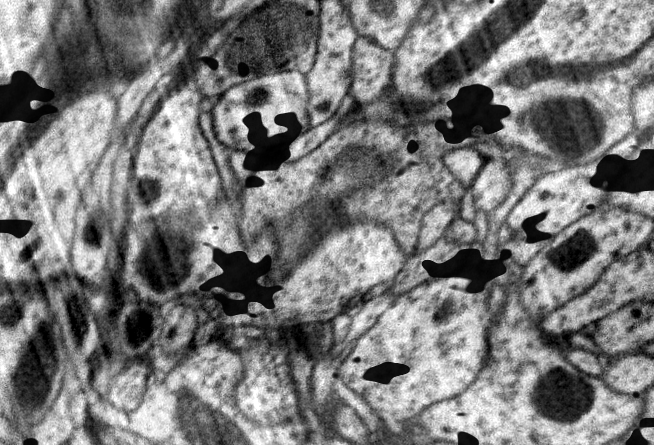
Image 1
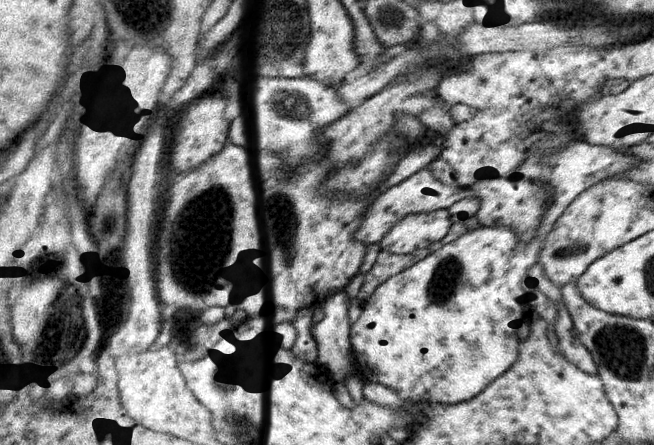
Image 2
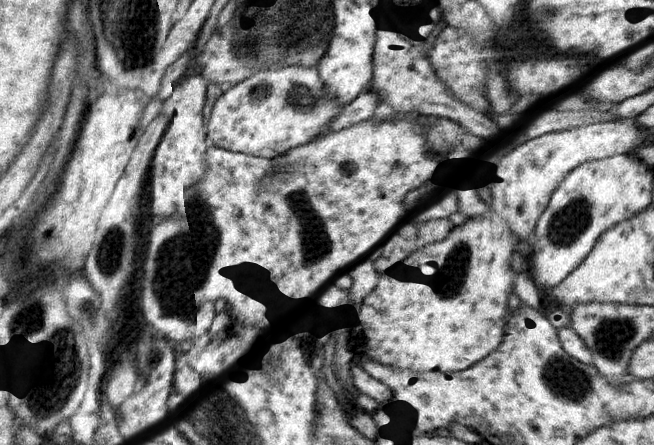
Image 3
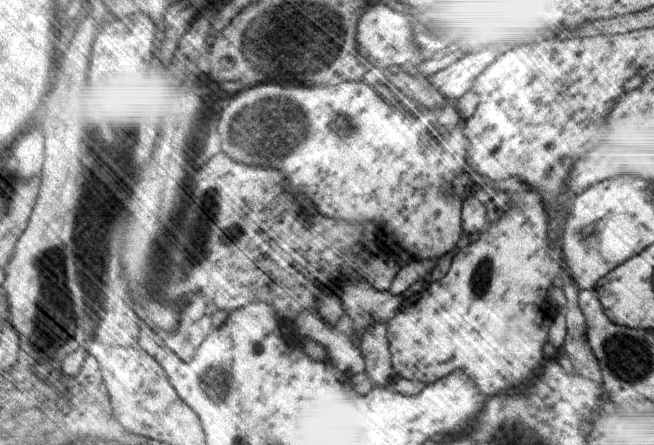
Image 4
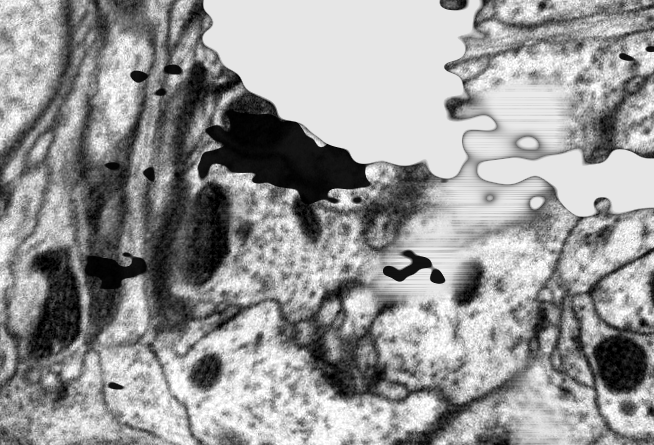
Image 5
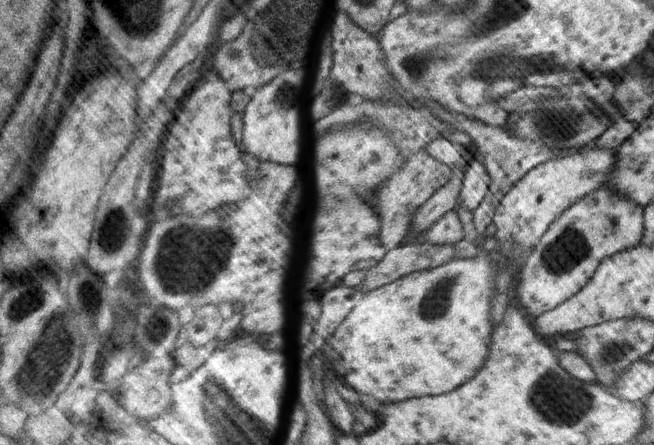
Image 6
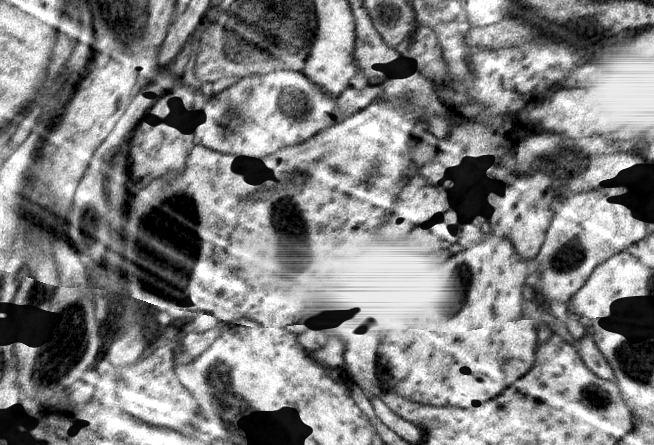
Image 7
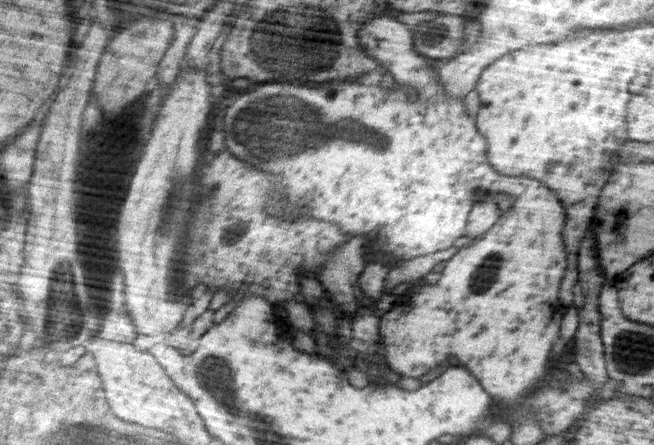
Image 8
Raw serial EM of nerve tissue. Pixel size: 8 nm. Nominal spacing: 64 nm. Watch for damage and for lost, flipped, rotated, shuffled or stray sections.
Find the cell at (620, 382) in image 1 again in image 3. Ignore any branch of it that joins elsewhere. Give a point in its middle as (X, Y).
(652, 359)

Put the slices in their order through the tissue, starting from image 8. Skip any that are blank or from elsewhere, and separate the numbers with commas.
8, 4, 5, 2, 7, 3, 6, 1

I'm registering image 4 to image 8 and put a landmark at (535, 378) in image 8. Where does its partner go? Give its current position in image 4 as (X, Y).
(536, 382)

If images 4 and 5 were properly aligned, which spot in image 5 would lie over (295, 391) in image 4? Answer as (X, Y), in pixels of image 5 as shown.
(285, 382)

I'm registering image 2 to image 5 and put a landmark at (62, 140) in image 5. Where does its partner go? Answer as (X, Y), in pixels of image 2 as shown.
(65, 139)

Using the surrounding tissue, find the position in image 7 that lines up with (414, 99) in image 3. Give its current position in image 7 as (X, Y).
(390, 97)

